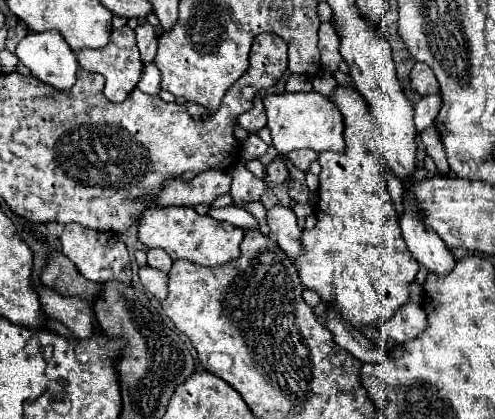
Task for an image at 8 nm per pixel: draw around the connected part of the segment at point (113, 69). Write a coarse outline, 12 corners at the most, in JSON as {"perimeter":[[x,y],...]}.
{"perimeter":[[130,27],[104,49],[80,49],[78,65],[104,75],[104,95],[120,103],[142,75]]}

